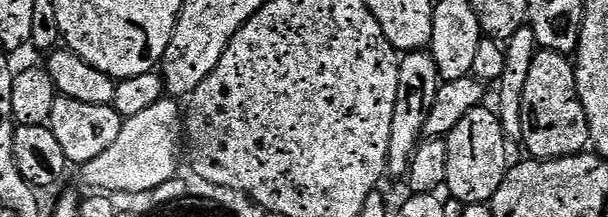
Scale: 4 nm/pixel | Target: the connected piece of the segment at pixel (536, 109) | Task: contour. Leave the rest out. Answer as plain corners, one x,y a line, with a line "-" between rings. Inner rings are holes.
540,49
533,59
529,77
526,80
524,96
521,99
521,123
524,126
522,143
528,146
533,160
562,159
566,155
578,155
589,146
592,130
588,124
588,114
580,100
576,84
576,64
569,56
558,51

